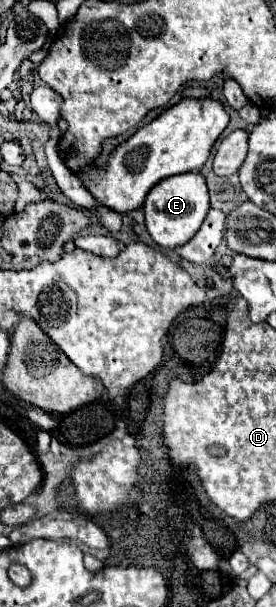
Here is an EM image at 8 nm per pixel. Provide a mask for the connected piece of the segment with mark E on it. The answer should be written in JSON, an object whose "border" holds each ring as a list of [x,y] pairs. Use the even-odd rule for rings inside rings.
{"border":[[[182,173],[178,177],[166,177],[166,181],[160,181],[158,185],[154,185],[154,189],[150,189],[150,197],[146,197],[144,201],[146,229],[160,247],[176,249],[188,243],[194,233],[198,233],[208,209],[208,187],[200,173]]]}

